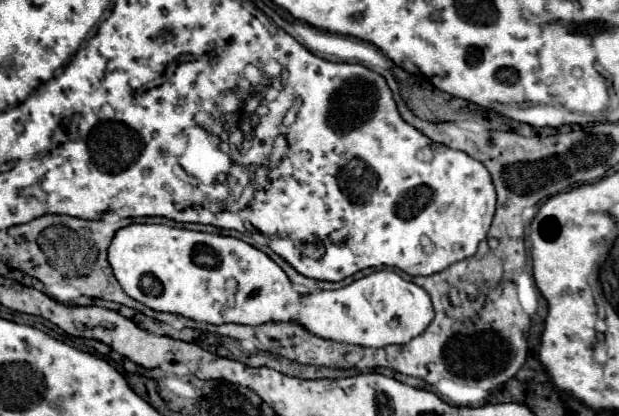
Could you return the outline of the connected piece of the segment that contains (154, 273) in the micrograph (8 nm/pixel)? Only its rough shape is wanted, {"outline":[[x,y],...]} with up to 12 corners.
{"outline":[[123,227],[109,263],[153,311],[295,323],[361,347],[433,321],[427,291],[375,271],[297,293],[253,245]]}

